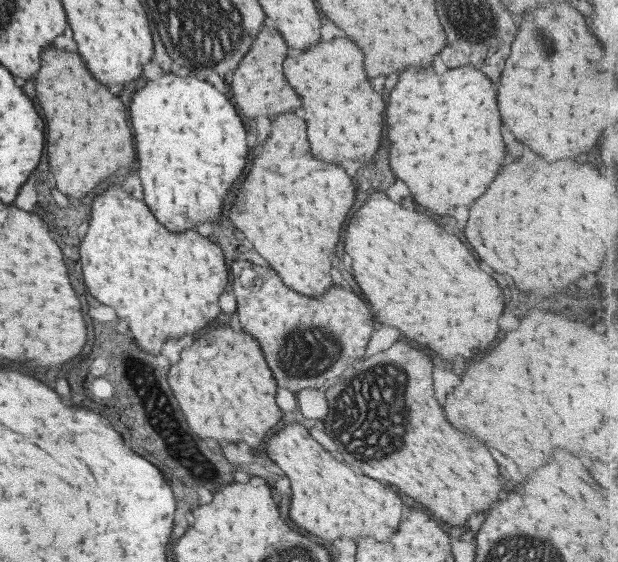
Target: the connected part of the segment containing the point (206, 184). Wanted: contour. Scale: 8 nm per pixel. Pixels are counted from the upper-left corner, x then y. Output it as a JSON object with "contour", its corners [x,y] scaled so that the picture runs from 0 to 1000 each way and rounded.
{"contour":[[[265,132],[259,142],[239,146],[227,164],[214,171],[210,214],[220,246],[223,302],[233,331],[233,359],[259,399],[275,413],[317,407],[324,395],[354,395],[372,338],[382,320],[395,313],[401,285],[398,228],[382,199],[382,192],[337,146],[314,135],[294,139],[282,132]]]}

